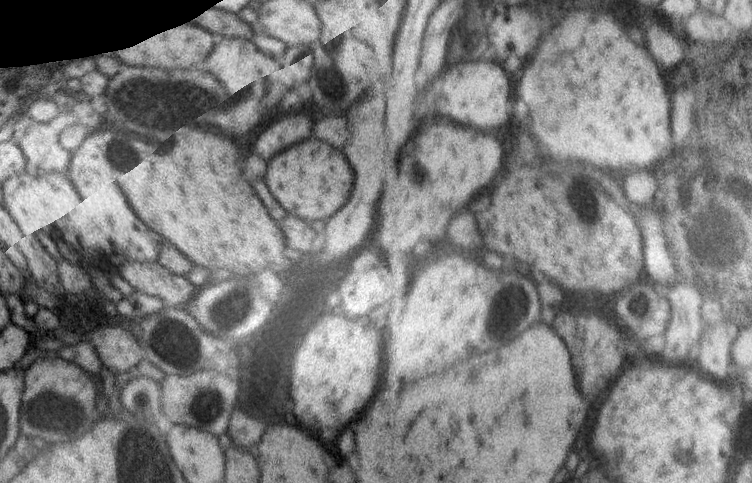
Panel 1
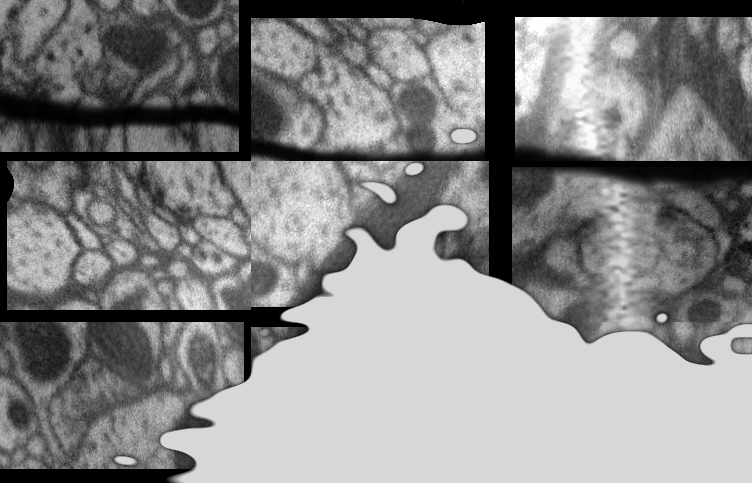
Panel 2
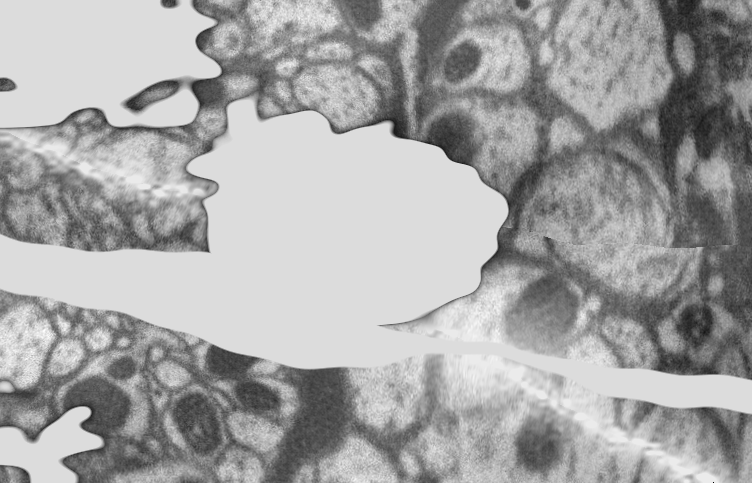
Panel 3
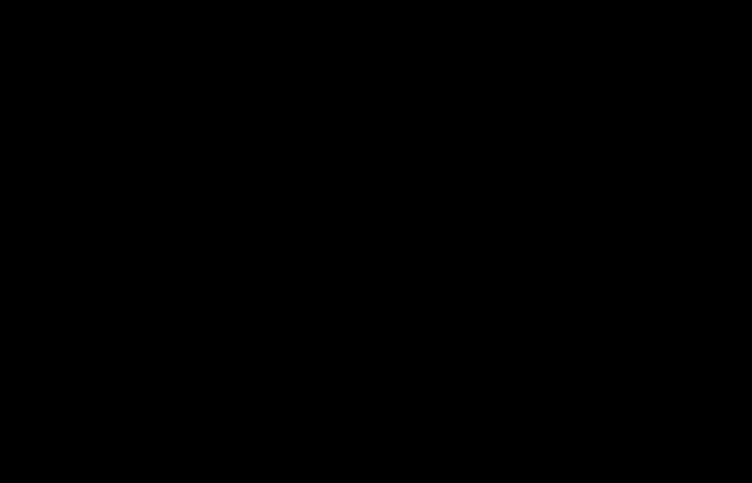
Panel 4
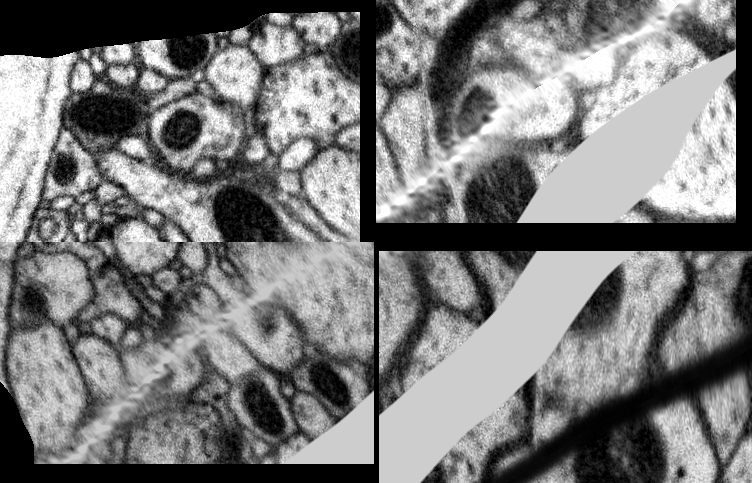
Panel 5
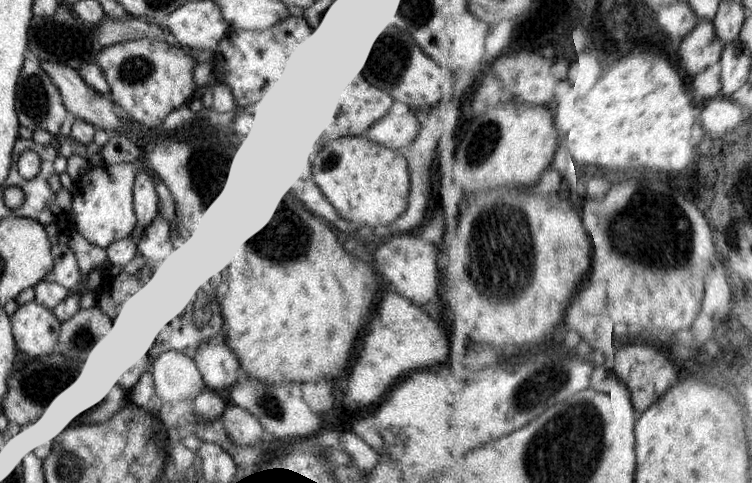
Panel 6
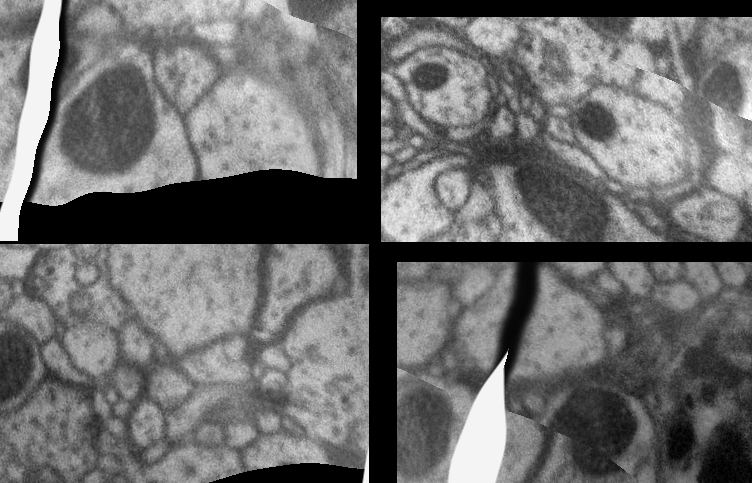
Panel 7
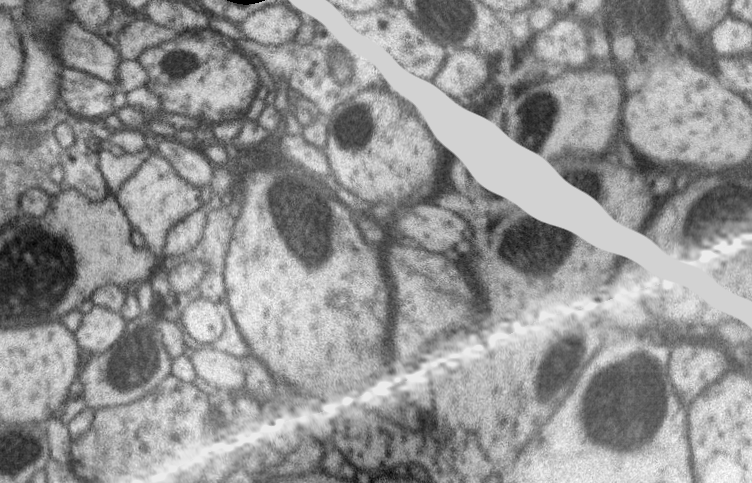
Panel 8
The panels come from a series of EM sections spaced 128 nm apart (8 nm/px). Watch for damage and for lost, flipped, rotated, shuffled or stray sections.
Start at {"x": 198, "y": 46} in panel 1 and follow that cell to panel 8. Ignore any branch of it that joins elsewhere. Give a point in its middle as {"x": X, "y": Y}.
{"x": 273, "y": 25}

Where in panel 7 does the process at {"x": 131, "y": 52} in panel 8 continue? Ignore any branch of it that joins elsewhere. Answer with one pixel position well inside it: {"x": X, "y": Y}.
{"x": 398, "y": 49}

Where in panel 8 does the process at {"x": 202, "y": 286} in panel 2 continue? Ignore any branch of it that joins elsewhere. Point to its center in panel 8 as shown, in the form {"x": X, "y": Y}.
{"x": 222, "y": 371}

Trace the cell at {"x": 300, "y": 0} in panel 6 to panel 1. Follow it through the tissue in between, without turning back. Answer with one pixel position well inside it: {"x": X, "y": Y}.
{"x": 295, "y": 21}

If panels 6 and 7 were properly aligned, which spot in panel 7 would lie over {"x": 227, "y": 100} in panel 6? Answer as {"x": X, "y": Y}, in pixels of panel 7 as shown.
{"x": 539, "y": 100}

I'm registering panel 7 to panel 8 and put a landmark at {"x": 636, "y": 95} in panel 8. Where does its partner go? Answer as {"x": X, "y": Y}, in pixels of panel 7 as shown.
{"x": 468, "y": 312}

